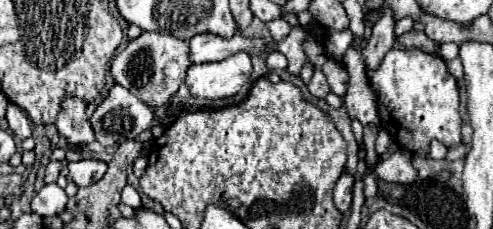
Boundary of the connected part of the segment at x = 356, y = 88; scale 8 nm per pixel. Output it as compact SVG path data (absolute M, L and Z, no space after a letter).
M348 48L344 54L344 64L348 66L348 72L350 72L350 86L344 96L350 118L358 118L364 126L366 124L380 124L376 94L368 84L366 64L364 64L360 52Z

